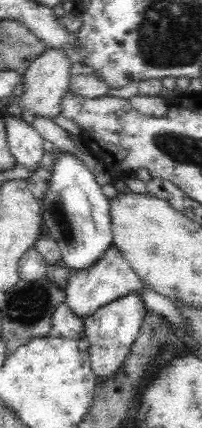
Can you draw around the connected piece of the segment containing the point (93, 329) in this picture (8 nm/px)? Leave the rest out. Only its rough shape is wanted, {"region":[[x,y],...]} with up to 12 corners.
{"region":[[130,293],[84,319],[98,384],[115,378],[148,314]]}

